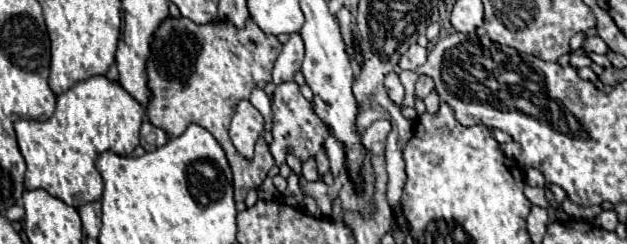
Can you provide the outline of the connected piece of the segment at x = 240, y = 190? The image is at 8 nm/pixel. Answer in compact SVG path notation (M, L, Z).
M169 17L155 31L151 57L147 61L149 89L153 93L153 99L147 105L149 121L155 127L163 129L169 137L181 135L189 123L205 127L221 143L227 155L233 171L233 189L237 203L245 201L249 189L259 189L263 185L267 171L275 163L263 137L259 137L255 145L253 161L241 159L229 139L229 123L235 107L241 99L249 99L249 93L255 87L251 75L251 55L245 43L245 31L235 29L231 23L219 21L195 25L185 17Z

